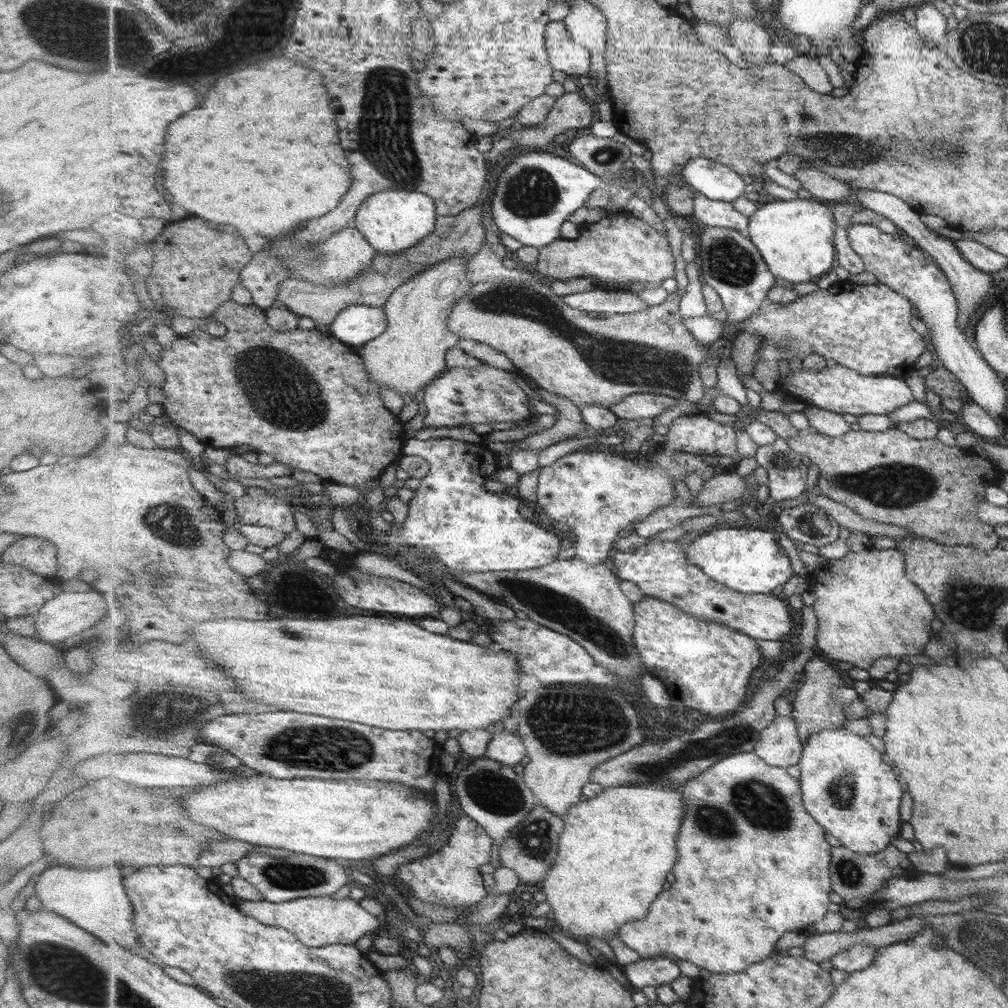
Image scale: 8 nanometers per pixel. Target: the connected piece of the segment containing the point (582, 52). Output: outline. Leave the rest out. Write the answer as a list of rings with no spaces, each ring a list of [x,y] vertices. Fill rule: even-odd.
[[[563,20],[551,22],[546,28],[546,49],[554,70],[566,72],[575,79],[591,75],[590,50],[572,39]]]

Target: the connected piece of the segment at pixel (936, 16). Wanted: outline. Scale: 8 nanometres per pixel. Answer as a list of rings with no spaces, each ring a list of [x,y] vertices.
[[[931,2],[923,3],[914,8],[916,28],[919,36],[931,46],[942,45],[944,40],[945,17],[935,9]]]

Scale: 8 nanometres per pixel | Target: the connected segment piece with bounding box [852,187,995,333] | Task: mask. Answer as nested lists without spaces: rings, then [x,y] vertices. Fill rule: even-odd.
[[[853,188],[853,198],[862,203],[865,209],[871,209],[875,212],[884,214],[889,220],[892,220],[901,230],[903,235],[912,243],[916,249],[919,249],[925,256],[928,256],[938,269],[946,276],[951,290],[956,298],[956,305],[958,308],[957,326],[963,333],[963,327],[969,320],[969,314],[975,310],[980,310],[985,302],[992,296],[989,294],[991,286],[995,283],[990,278],[988,273],[975,270],[959,253],[957,247],[949,239],[939,236],[926,227],[920,219],[917,211],[911,208],[902,198],[891,193],[875,190],[865,190],[863,188]]]

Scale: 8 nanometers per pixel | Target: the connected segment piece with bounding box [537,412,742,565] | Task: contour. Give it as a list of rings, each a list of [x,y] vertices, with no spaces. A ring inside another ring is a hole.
[[[703,412],[675,419],[668,426],[665,441],[656,448],[657,450],[649,455],[648,462],[651,463],[648,465],[640,465],[623,455],[579,451],[564,455],[544,467],[539,477],[538,510],[556,525],[567,527],[576,534],[577,541],[573,549],[581,560],[587,561],[590,565],[605,562],[615,551],[613,544],[617,535],[629,531],[633,522],[643,521],[659,508],[678,503],[673,480],[685,482],[689,476],[698,474],[703,483],[719,474],[733,472],[742,459],[738,449],[738,430],[733,431],[733,427],[711,420]]]

